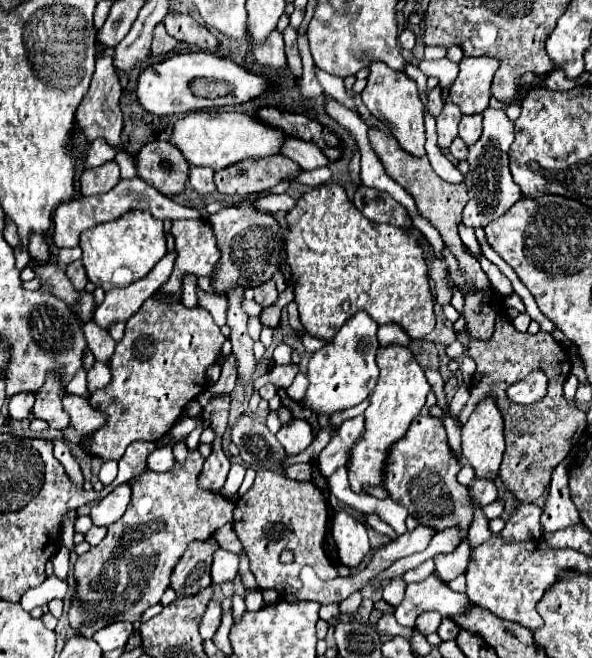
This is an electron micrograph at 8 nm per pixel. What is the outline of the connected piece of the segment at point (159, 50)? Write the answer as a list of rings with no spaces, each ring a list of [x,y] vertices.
[[[157,24],[155,34],[153,34],[153,48],[151,48],[151,54],[153,54],[153,56],[167,54],[167,52],[171,52],[175,46],[177,46],[177,40],[171,38],[171,36],[167,36],[167,30],[163,28],[163,24]]]

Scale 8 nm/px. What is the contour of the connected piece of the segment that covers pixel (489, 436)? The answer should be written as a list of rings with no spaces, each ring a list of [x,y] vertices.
[[[481,400],[475,414],[463,426],[463,458],[475,470],[475,478],[495,480],[503,458],[503,418],[493,400]]]

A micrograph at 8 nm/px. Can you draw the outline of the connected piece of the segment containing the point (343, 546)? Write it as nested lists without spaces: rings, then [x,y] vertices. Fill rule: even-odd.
[[[343,510],[333,516],[331,534],[337,544],[337,558],[347,568],[357,568],[361,560],[371,552],[365,524]]]

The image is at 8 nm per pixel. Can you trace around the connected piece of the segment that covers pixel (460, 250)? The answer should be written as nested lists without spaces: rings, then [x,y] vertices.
[[[371,130],[371,132],[369,132],[369,140],[371,140],[371,146],[373,146],[375,154],[377,154],[379,160],[383,162],[387,174],[389,174],[395,182],[399,182],[399,184],[415,198],[419,214],[421,214],[423,218],[427,218],[427,220],[439,230],[439,234],[441,234],[445,246],[449,246],[449,248],[455,252],[455,256],[459,256],[459,266],[463,268],[463,276],[467,276],[467,280],[471,280],[471,284],[475,284],[475,286],[479,286],[479,288],[489,288],[491,284],[489,284],[487,274],[481,270],[479,262],[465,250],[465,244],[461,244],[459,234],[457,234],[459,216],[461,216],[461,212],[463,212],[463,208],[465,208],[465,204],[467,204],[467,198],[469,198],[467,186],[465,186],[465,184],[449,184],[449,182],[441,180],[441,178],[433,172],[433,168],[431,168],[429,160],[427,160],[427,156],[415,158],[415,156],[403,152],[403,150],[399,148],[399,144],[395,144],[395,138],[391,138],[389,134]]]

